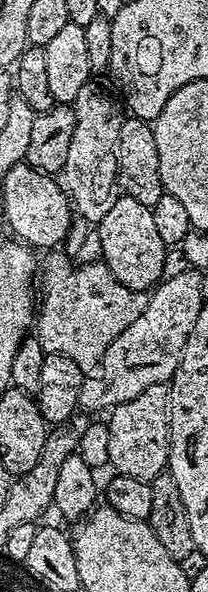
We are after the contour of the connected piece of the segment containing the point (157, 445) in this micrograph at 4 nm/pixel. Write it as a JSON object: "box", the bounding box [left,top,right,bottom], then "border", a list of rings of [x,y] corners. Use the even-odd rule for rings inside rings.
{"box":[106,384,169,482],"border":[[[167,384],[149,386],[149,390],[141,390],[137,398],[129,398],[129,402],[119,404],[110,409],[111,420],[106,421],[109,430],[109,458],[107,464],[115,467],[114,471],[120,476],[129,478],[141,478],[150,482],[157,478],[157,474],[165,471],[167,466],[167,455],[169,454],[169,430],[167,422],[169,419],[169,388]]]}

